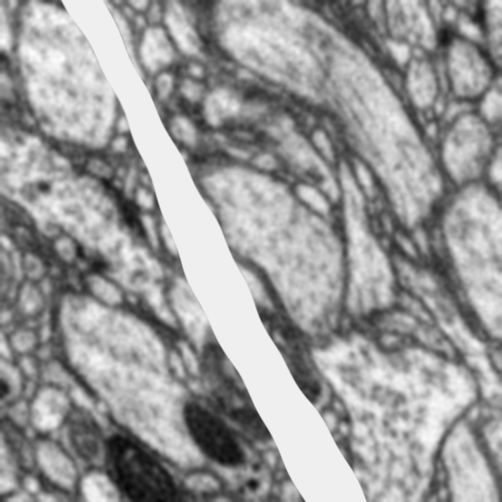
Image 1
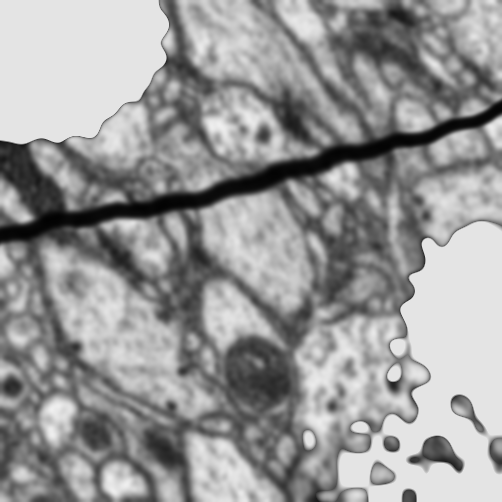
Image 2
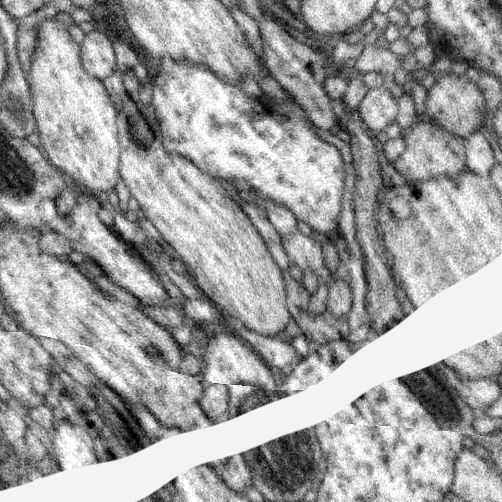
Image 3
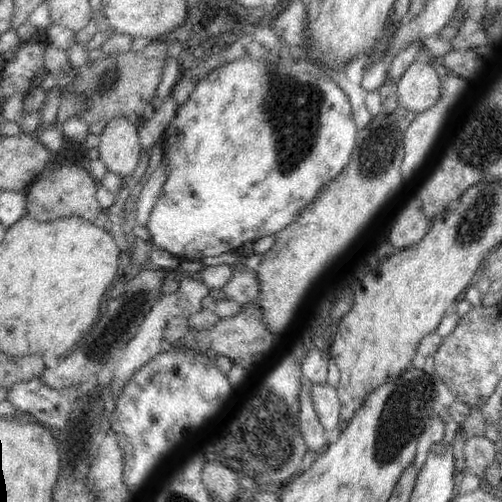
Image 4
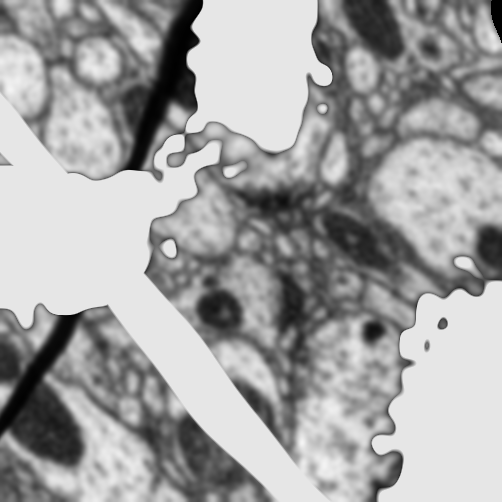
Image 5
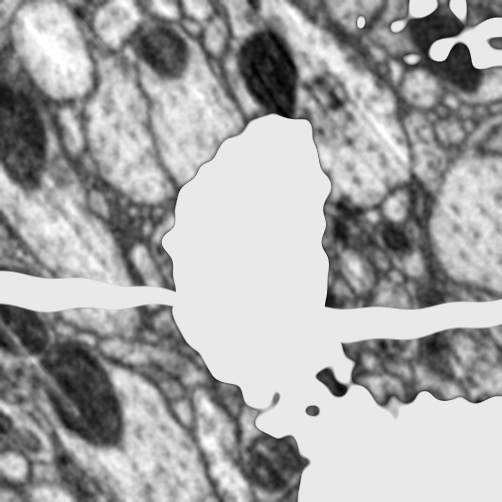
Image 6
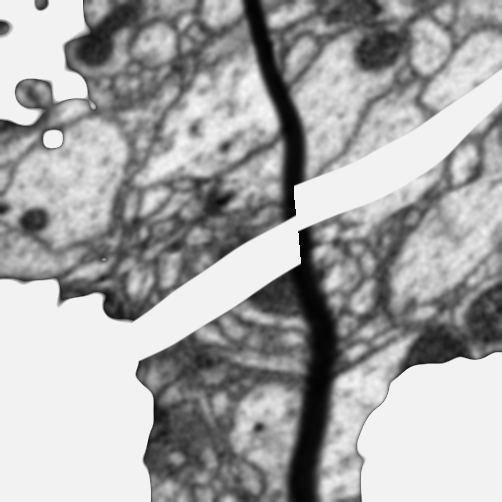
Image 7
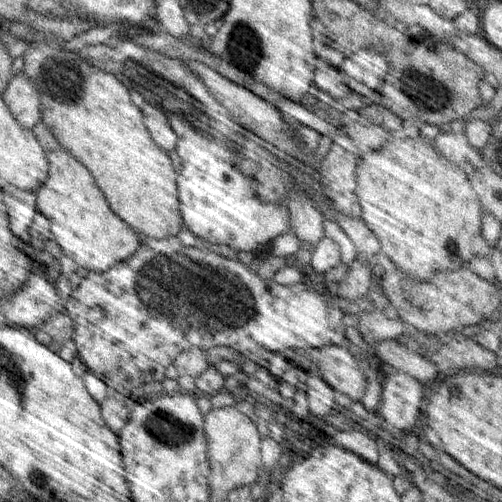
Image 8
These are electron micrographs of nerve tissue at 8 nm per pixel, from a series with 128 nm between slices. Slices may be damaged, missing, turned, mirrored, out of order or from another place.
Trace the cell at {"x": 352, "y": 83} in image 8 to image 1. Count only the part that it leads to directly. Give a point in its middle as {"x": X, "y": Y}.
{"x": 419, "y": 81}

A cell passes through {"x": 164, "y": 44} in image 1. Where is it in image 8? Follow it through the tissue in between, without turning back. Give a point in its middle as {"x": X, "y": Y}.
{"x": 20, "y": 97}

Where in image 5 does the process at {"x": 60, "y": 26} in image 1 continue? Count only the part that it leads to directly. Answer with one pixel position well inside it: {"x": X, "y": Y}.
{"x": 80, "y": 145}

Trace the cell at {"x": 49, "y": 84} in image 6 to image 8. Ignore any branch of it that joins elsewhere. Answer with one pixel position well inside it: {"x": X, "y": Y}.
{"x": 11, "y": 152}

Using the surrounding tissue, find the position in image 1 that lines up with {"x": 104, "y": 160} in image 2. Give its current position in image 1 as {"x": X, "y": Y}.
{"x": 82, "y": 151}

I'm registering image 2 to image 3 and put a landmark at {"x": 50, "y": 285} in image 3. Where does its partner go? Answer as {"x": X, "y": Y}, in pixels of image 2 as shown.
{"x": 77, "y": 268}

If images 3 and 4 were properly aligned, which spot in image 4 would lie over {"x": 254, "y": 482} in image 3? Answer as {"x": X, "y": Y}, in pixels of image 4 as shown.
{"x": 289, "y": 458}

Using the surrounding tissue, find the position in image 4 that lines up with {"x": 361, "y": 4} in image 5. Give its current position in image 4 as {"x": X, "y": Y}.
{"x": 121, "y": 65}

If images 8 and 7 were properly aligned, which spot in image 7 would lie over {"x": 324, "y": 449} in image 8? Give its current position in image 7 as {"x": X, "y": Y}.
{"x": 164, "y": 430}

